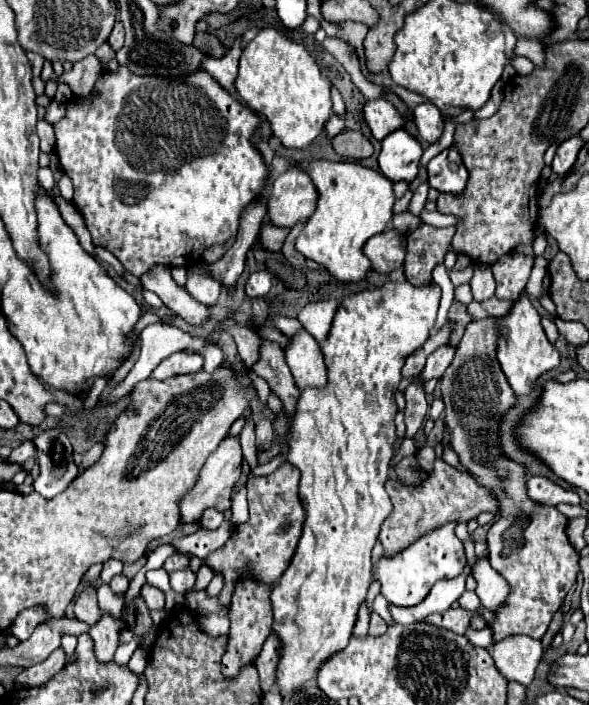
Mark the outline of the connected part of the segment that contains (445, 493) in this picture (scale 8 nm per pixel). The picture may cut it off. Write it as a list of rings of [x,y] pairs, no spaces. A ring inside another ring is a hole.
[[[435,458],[433,470],[427,474],[421,486],[405,486],[397,476],[391,476],[385,488],[393,502],[393,512],[381,526],[379,534],[379,540],[385,548],[385,558],[399,554],[419,536],[433,532],[435,528],[447,522],[469,522],[471,518],[477,518],[481,512],[497,512],[497,500],[485,488],[477,486],[471,474],[453,468],[443,458]]]

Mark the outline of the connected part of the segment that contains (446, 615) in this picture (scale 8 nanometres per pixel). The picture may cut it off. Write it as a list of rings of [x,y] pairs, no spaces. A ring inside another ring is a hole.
[[[449,608],[445,612],[437,612],[437,614],[431,614],[425,618],[425,622],[429,624],[435,624],[439,628],[447,628],[455,634],[465,634],[471,626],[471,618],[473,616],[481,616],[485,608],[479,608],[475,612],[467,612],[463,608]]]

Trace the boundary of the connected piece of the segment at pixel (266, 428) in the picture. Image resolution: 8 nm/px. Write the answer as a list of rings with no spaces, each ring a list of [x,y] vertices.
[[[269,420],[257,422],[255,432],[257,432],[257,446],[261,450],[267,450],[269,444],[271,444],[271,440],[273,440],[273,426],[271,426],[271,422]]]

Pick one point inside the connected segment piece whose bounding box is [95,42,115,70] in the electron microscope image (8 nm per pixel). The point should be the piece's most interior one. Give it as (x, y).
(105, 52)

